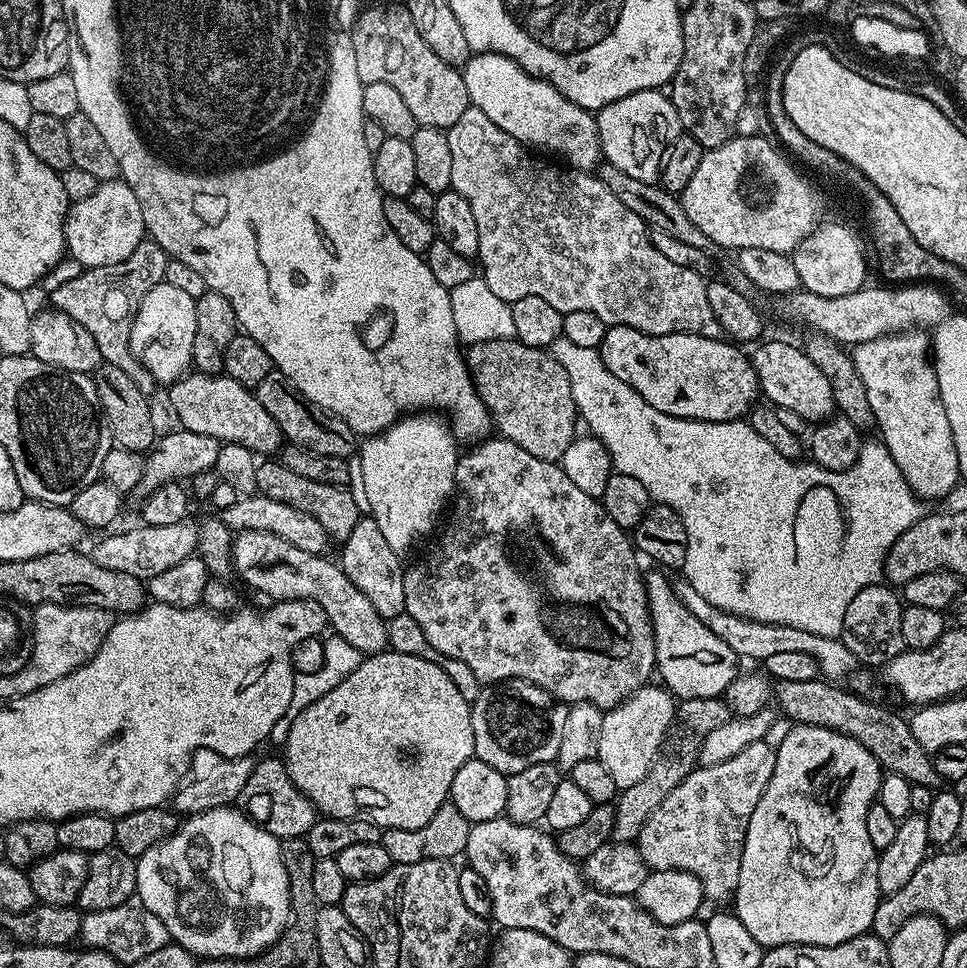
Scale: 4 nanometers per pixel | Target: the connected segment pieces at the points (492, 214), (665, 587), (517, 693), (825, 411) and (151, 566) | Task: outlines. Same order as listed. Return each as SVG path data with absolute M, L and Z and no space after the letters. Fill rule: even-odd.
M471 106L447 133L450 158L454 158L451 191L462 194L470 202L474 222L478 222L478 268L484 271L482 279L494 294L510 305L518 302L518 298L533 296L550 302L554 310L563 313L590 310L606 325L625 324L651 336L689 332L721 339L718 318L714 318L710 298L706 298L708 280L664 257L652 245L648 225L606 190L599 175L561 166L533 154L510 138L506 130L498 130L482 110Z
M663 571L648 572L644 585L648 595L648 609L652 615L656 672L661 676L663 687L680 700L690 698L723 697L726 686L738 674L737 654L722 641L710 626L703 625L679 600L675 587Z
M500 680L496 684L481 687L478 698L471 701L471 706L475 759L486 762L486 766L494 766L494 770L507 777L518 774L518 770L538 766L538 762L551 764L555 761L558 745L562 742L562 722L566 722L568 708L549 692L542 690L542 686L534 686L534 682L525 680Z
M766 340L750 356L763 399L776 408L794 410L807 422L829 419L837 411L837 406L834 402L834 390L830 390L826 375L807 357L803 347L796 345L795 348L784 340Z
M188 520L174 522L174 526L155 528L149 524L132 528L129 532L116 532L104 534L96 544L94 558L98 566L106 570L118 570L122 574L130 574L134 578L147 581L154 578L154 574L162 574L162 570L170 570L186 557L196 552L197 525ZM116 532L116 533L115 533ZM112 535L113 536L108 536Z

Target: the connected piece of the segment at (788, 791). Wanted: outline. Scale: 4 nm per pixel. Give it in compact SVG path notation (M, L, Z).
M797 724L788 728L786 738L776 749L774 774L770 774L770 782L758 798L758 806L754 806L754 814L750 814L750 826L746 830L746 842L742 850L742 866L738 870L738 886L734 897L736 916L754 934L754 942L758 942L765 950L786 946L787 944L809 944L810 946L838 946L842 942L850 942L850 938L865 935L874 922L874 910L878 910L882 893L878 886L878 862L880 857L874 842L870 842L870 834L866 831L866 814L872 804L877 803L882 779L882 769L878 758L862 746L853 736L835 732L822 726Z

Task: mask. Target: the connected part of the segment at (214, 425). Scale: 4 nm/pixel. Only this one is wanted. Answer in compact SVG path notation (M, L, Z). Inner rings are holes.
M193 371L185 374L167 389L168 400L172 403L172 412L180 419L180 428L194 434L210 434L210 438L224 444L244 446L252 453L276 454L285 443L278 422L266 414L262 402L258 402L253 389L234 382L226 375L207 376L205 372Z

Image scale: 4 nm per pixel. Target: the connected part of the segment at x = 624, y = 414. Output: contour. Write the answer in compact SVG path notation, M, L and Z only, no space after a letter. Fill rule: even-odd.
M561 338L553 342L550 351L570 378L570 390L579 419L588 423L587 431L599 439L609 451L613 469L622 474L630 474L630 478L638 478L638 482L646 486L655 503L670 505L678 514L678 518L682 518L682 526L686 526L686 562L682 576L690 586L694 586L698 594L702 594L703 598L710 602L710 606L754 622L792 626L795 629L808 630L812 634L839 637L842 618L846 618L846 606L854 602L854 594L858 594L858 590L881 583L886 554L890 546L894 546L896 539L904 533L904 520L900 520L900 512L896 512L896 492L888 492L888 463L892 460L884 460L888 447L883 442L876 442L873 448L861 447L860 457L846 470L826 470L817 464L791 460L778 454L778 450L774 450L774 446L770 446L770 442L766 442L766 438L762 438L762 434L754 431L743 419L726 422L683 420L677 416L662 414L662 410L654 410L654 406L650 406L650 402L642 398L642 394L638 394L629 384L622 382L622 378L614 378L610 370L606 370L599 351L595 348L574 346L574 342Z

